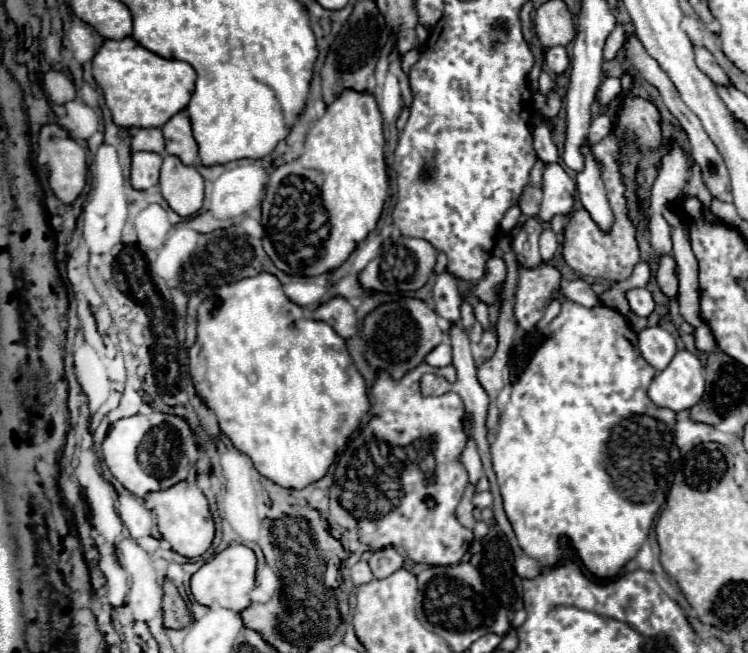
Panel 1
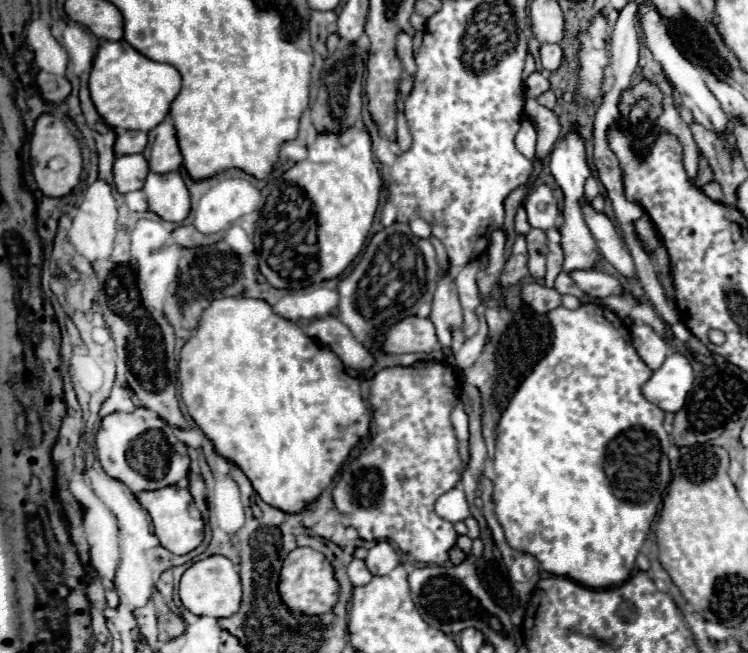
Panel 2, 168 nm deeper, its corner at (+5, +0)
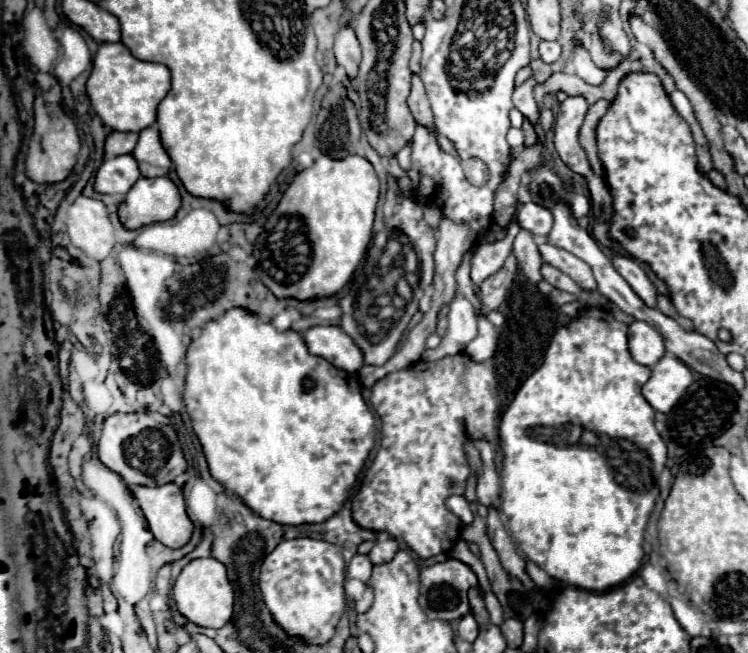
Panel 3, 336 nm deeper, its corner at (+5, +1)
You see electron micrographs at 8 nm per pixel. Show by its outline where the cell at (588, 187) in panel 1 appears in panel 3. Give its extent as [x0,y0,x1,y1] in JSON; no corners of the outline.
[612,255,656,307]

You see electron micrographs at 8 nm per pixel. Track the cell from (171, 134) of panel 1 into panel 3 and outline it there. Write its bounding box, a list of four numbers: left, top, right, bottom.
[132,125,172,177]

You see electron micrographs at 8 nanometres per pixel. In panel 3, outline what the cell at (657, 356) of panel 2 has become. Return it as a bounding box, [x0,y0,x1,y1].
[628,321,664,367]

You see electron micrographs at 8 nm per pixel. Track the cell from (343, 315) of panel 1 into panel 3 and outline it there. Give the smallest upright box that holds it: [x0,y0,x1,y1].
[302,327,364,373]

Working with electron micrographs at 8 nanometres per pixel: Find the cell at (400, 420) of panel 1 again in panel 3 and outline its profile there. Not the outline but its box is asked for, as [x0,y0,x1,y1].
[352,353,500,559]

